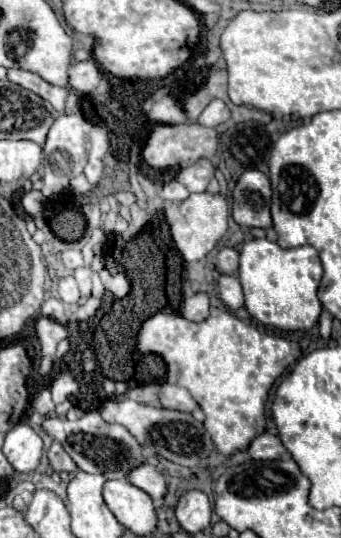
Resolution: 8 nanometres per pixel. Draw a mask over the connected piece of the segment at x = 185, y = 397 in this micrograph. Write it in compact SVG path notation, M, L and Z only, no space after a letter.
M163 382L159 398L161 398L163 408L171 408L179 412L193 412L197 408L197 402L193 400L193 396L185 388L175 386L175 384Z

